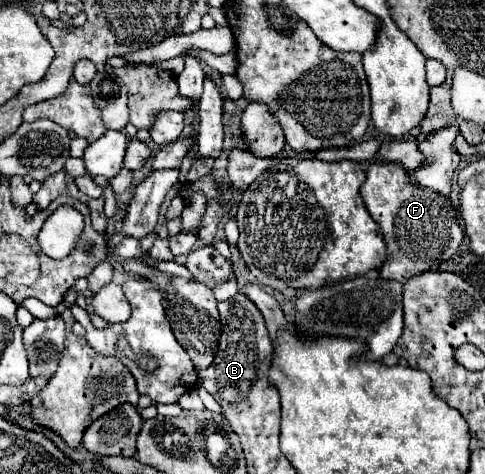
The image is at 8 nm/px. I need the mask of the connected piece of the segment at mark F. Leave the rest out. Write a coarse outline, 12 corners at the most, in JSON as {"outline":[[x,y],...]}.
{"outline":[[394,162],[360,192],[380,226],[382,278],[436,270],[464,232],[456,198],[420,190]]}

